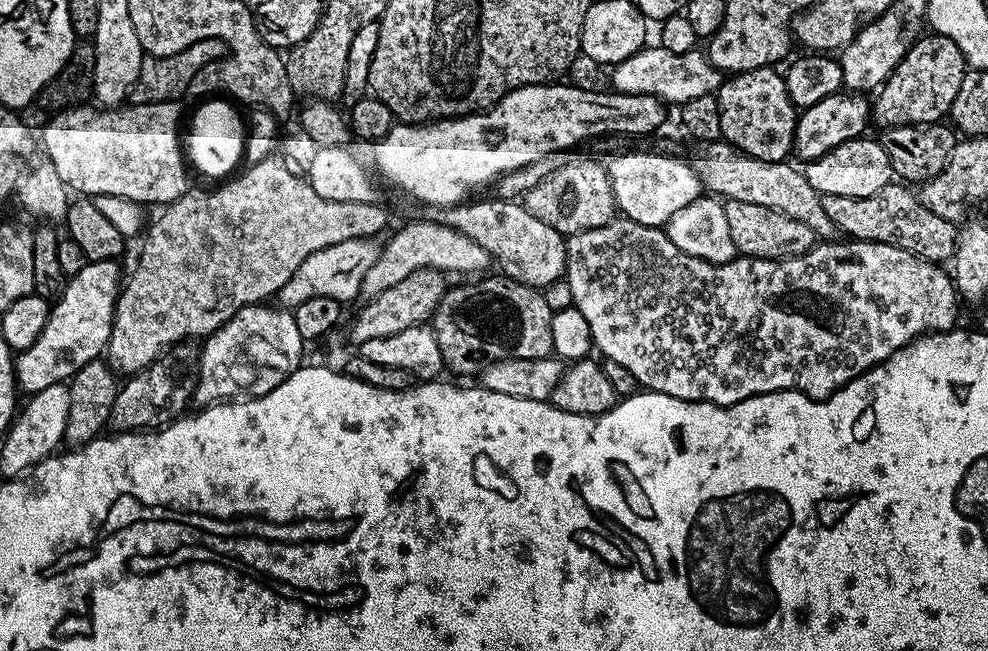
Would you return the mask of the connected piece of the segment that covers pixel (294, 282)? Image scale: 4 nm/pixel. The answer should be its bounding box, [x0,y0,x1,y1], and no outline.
[278,239,378,310]

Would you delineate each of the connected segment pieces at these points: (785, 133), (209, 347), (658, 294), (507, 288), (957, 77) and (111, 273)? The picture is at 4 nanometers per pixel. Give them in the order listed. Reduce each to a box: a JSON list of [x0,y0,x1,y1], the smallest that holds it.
[[715,66,798,162],[195,303,306,406],[566,218,962,406],[430,274,553,376],[870,35,966,129],[14,260,122,393]]

